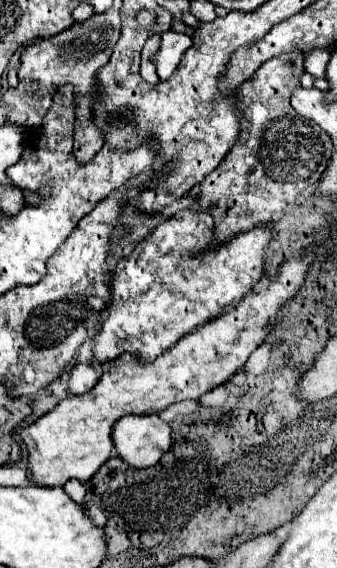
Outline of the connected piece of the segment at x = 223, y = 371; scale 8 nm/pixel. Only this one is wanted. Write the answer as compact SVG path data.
M312 250L284 260L280 264L280 268L276 270L276 274L268 278L270 284L266 290L244 296L236 304L236 308L206 322L202 328L190 332L180 342L176 342L172 348L168 348L162 356L158 356L154 362L148 362L148 364L140 362L136 358L136 354L120 354L118 358L104 362L102 364L102 378L98 380L98 384L90 392L80 394L80 396L68 396L54 410L46 412L40 420L36 420L28 428L20 430L20 438L28 446L28 454L30 454L28 456L28 470L32 472L32 480L38 486L52 486L52 488L64 486L70 478L76 478L82 484L86 484L100 470L100 466L110 458L110 454L114 450L112 426L116 420L120 420L126 414L154 414L154 412L158 414L176 402L182 402L188 398L200 400L202 394L210 392L212 388L216 388L220 384L226 384L232 374L236 374L238 370L244 368L250 354L266 342L266 338L272 330L272 324L276 322L278 312L288 304L288 300L292 300L300 292L300 288L304 286L306 272L314 264L314 260L316 260L316 254Z

